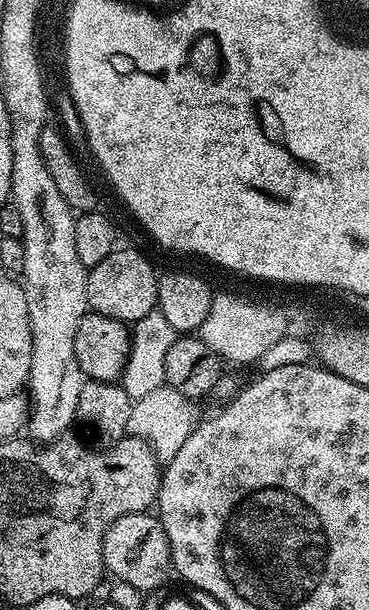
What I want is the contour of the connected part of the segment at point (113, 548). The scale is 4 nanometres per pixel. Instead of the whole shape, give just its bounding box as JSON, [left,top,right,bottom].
[102,512,172,592]

